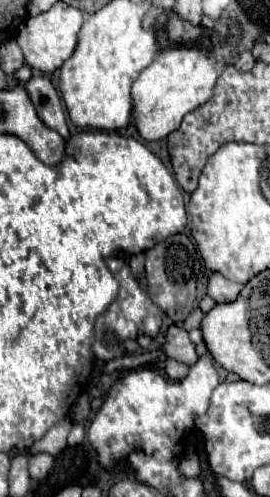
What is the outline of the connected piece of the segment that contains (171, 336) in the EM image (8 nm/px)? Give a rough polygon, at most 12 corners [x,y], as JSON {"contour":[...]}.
{"contour":[[172,325],[166,333],[168,357],[192,367],[198,361],[186,329]]}

